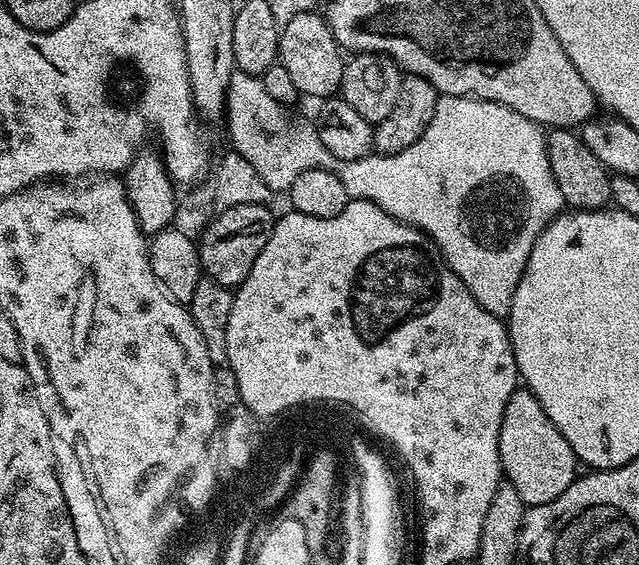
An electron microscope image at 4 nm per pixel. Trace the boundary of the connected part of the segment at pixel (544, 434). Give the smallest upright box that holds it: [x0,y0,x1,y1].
[498,389,578,507]

